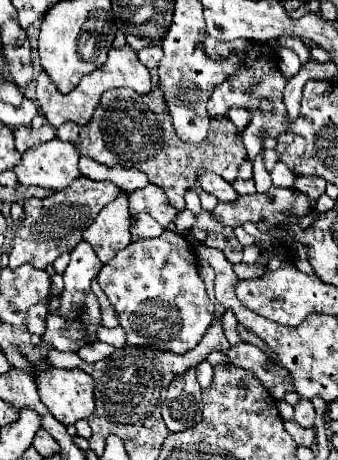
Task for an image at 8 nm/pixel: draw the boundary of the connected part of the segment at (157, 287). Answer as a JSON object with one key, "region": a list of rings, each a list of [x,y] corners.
{"region":[[[163,229],[157,239],[129,243],[103,265],[97,279],[127,333],[127,345],[185,353],[203,339],[215,319],[215,305],[207,297],[205,283],[197,271],[193,247],[171,229]]]}

